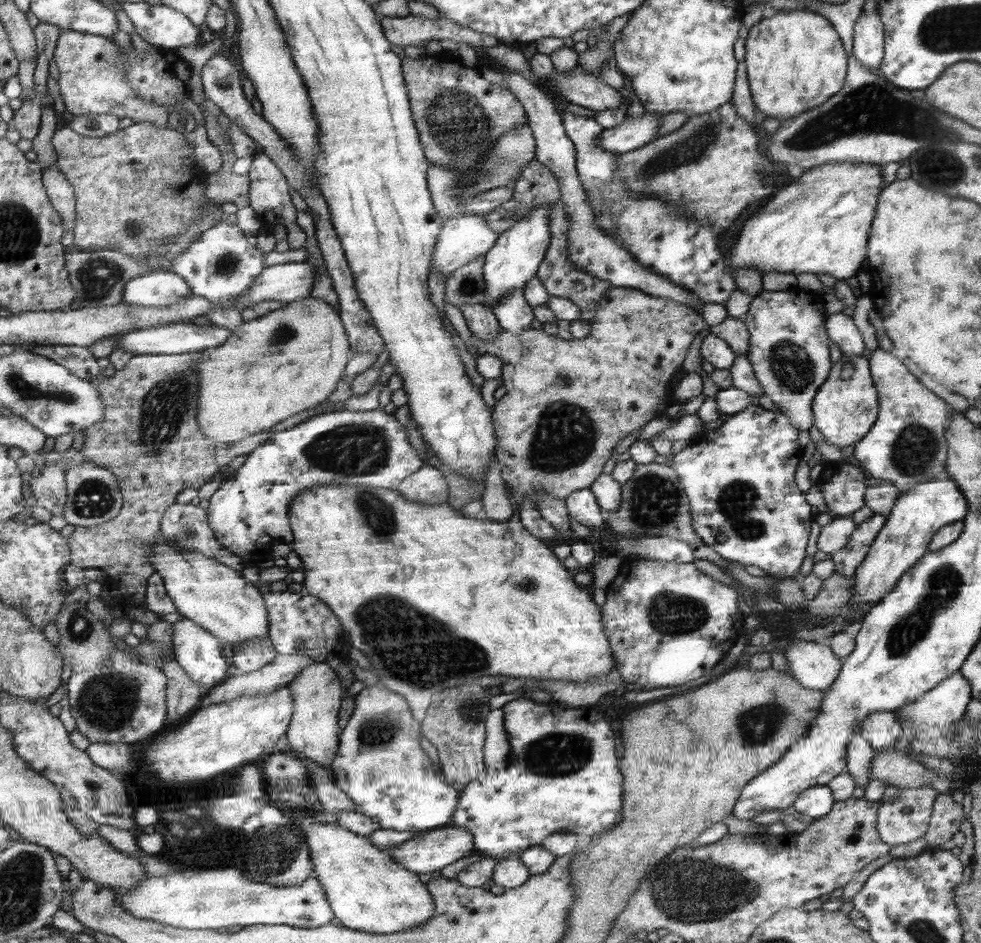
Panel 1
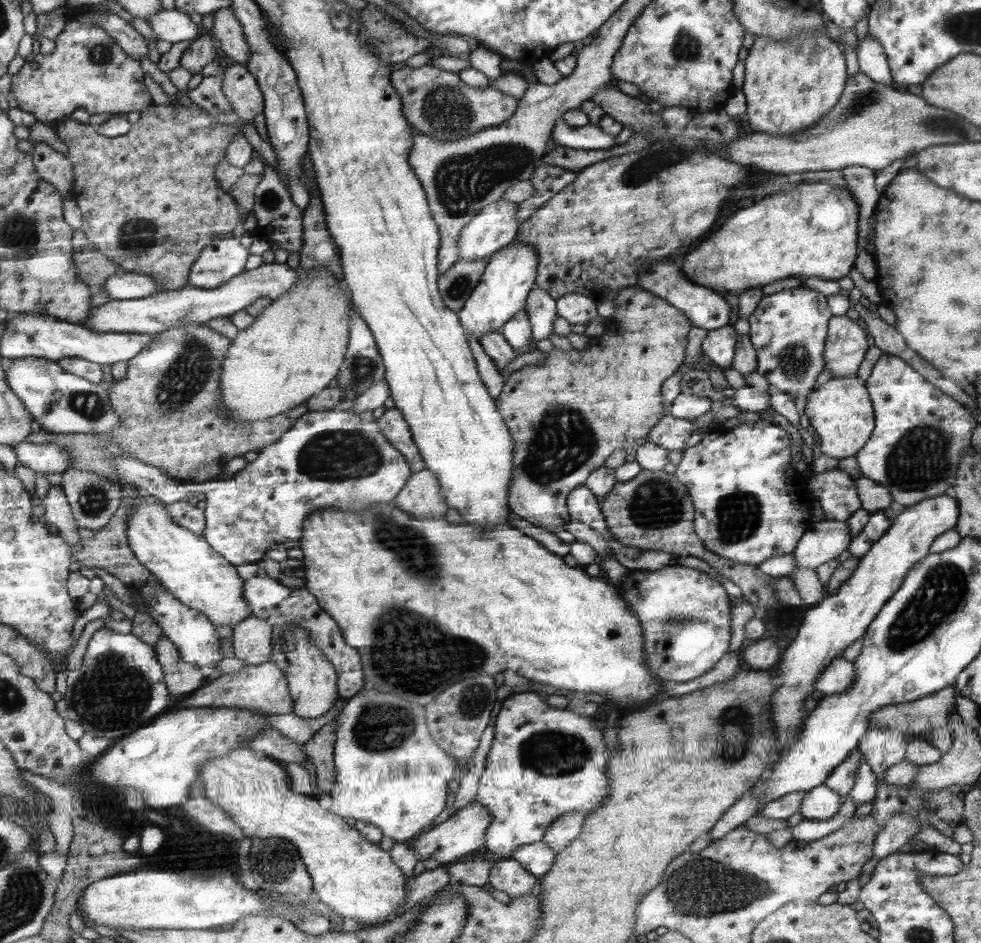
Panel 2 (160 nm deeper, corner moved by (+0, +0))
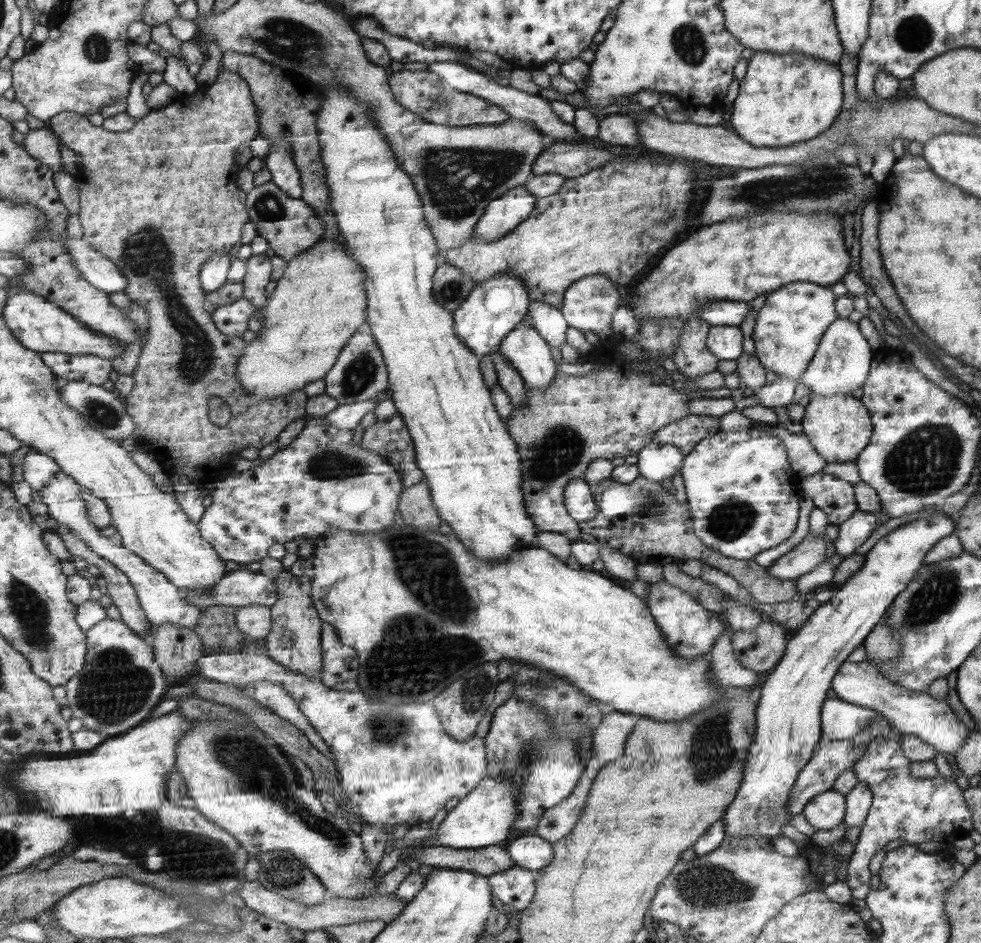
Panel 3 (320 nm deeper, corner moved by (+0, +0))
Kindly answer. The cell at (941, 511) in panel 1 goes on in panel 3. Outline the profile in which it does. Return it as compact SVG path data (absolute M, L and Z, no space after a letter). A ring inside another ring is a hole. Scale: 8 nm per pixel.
M939 510L929 511L924 518L908 522L881 539L864 554L861 570L850 576L841 588L833 594L828 602L820 604L812 610L808 620L796 629L795 635L789 639L785 647L785 656L767 676L760 688L760 697L756 703L755 725L752 743L748 746L747 759L744 760L742 777L737 789L736 798L724 812L723 824L725 836L751 836L766 838L771 842L782 836L781 826L789 822L787 801L789 792L801 769L811 758L813 751L822 741L820 731L820 712L825 694L831 688L831 682L841 665L847 661L849 654L863 644L873 627L885 618L887 610L901 592L908 588L914 575L924 566L924 558L933 546L945 536L955 531L955 522Z

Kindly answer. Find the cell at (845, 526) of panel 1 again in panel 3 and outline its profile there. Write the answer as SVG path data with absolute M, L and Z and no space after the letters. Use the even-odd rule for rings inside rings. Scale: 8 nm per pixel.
M825 526L821 536L812 536L807 534L795 548L785 552L783 556L779 556L769 568L766 569L767 574L781 581L793 581L798 576L809 572L819 562L825 561L826 542L828 539L833 544L837 538L837 526Z

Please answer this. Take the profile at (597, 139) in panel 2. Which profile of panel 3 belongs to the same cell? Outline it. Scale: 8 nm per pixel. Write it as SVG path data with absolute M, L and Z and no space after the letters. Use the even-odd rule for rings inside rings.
M455 61L431 62L431 64L427 64L426 71L437 75L441 81L445 81L447 85L459 92L478 96L482 100L505 110L509 120L532 122L536 128L540 129L541 134L553 137L557 142L569 142L570 138L577 133L572 123L565 124L559 120L559 117L553 114L545 99L538 95L530 95L526 92L515 90L515 88L511 88L509 85L503 86L499 79L493 78L490 74L480 73L465 64L456 63Z

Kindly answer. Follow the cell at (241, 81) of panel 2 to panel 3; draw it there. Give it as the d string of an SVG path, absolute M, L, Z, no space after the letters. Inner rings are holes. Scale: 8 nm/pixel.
M224 69L219 71L216 81L209 86L200 86L197 92L190 95L179 95L173 102L173 105L165 108L165 110L152 110L147 113L143 118L136 122L136 125L130 130L125 132L111 132L109 129L102 126L93 126L89 122L87 116L82 116L75 112L61 112L57 117L53 118L48 127L60 138L60 142L67 148L73 150L83 160L83 166L76 175L80 189L81 197L81 212L80 221L84 230L83 239L95 247L95 250L102 252L106 257L114 260L117 266L121 269L123 276L127 277L128 285L126 293L132 298L133 302L140 304L146 308L147 315L149 315L149 335L147 343L145 343L140 363L137 370L134 372L134 379L136 380L133 392L127 396L126 407L129 414L133 416L137 423L137 430L135 439L141 443L145 443L147 451L151 452L160 464L170 466L175 472L175 478L178 475L188 476L198 486L206 487L208 483L217 483L225 480L229 476L233 466L231 462L239 457L239 452L247 446L257 447L259 450L271 442L277 441L279 434L283 432L283 428L288 424L294 423L300 418L308 418L308 400L303 390L293 391L292 393L278 396L274 399L262 399L253 393L250 393L242 383L238 375L238 367L241 357L244 355L248 343L241 337L227 336L217 325L212 318L211 312L205 308L205 302L208 300L208 294L202 285L201 275L203 266L209 262L216 254L223 254L229 252L233 246L237 246L241 242L241 232L243 226L250 221L248 208L246 202L248 194L243 192L237 186L239 172L243 169L241 164L238 163L238 154L242 146L249 144L253 138L257 138L260 133L260 126L258 125L259 111L257 105L253 101L252 92L249 88L249 83L245 78L237 73L229 72ZM213 398L221 399L227 403L232 409L232 419L227 427L217 426L211 418L211 400Z

